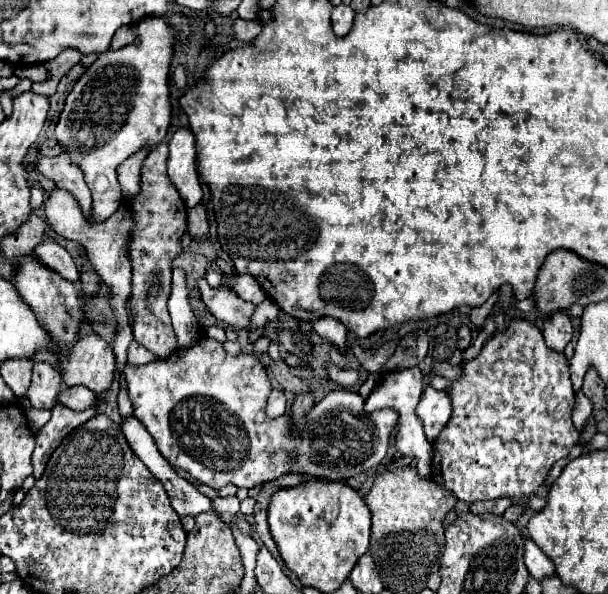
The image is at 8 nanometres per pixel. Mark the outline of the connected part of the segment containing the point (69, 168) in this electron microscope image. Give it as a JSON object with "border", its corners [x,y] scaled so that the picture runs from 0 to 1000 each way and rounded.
{"border":[[[99,259],[99,263],[89,263],[89,266],[66,266],[66,269],[59,273],[59,286],[63,286],[63,293],[76,296],[79,303],[86,303],[95,316],[112,320],[112,323],[128,337],[138,367],[141,367],[148,377],[155,377],[148,320],[145,320],[145,313],[138,310],[138,300],[135,300],[132,283],[115,273],[112,259]]]}

